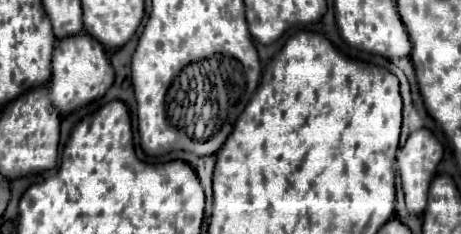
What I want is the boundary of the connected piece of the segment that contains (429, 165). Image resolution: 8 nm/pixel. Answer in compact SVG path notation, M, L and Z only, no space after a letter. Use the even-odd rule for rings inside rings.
M428 129L410 133L406 145L398 151L398 169L402 175L402 189L406 197L406 209L410 215L420 217L426 209L426 197L430 181L442 159L442 145Z

